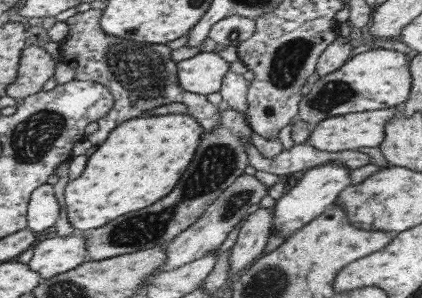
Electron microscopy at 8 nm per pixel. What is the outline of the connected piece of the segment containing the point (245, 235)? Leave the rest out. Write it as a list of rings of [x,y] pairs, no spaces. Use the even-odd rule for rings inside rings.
[[[274,207],[258,208],[242,223],[237,242],[232,248],[233,271],[230,276],[253,264],[264,253],[273,227],[274,210]]]

